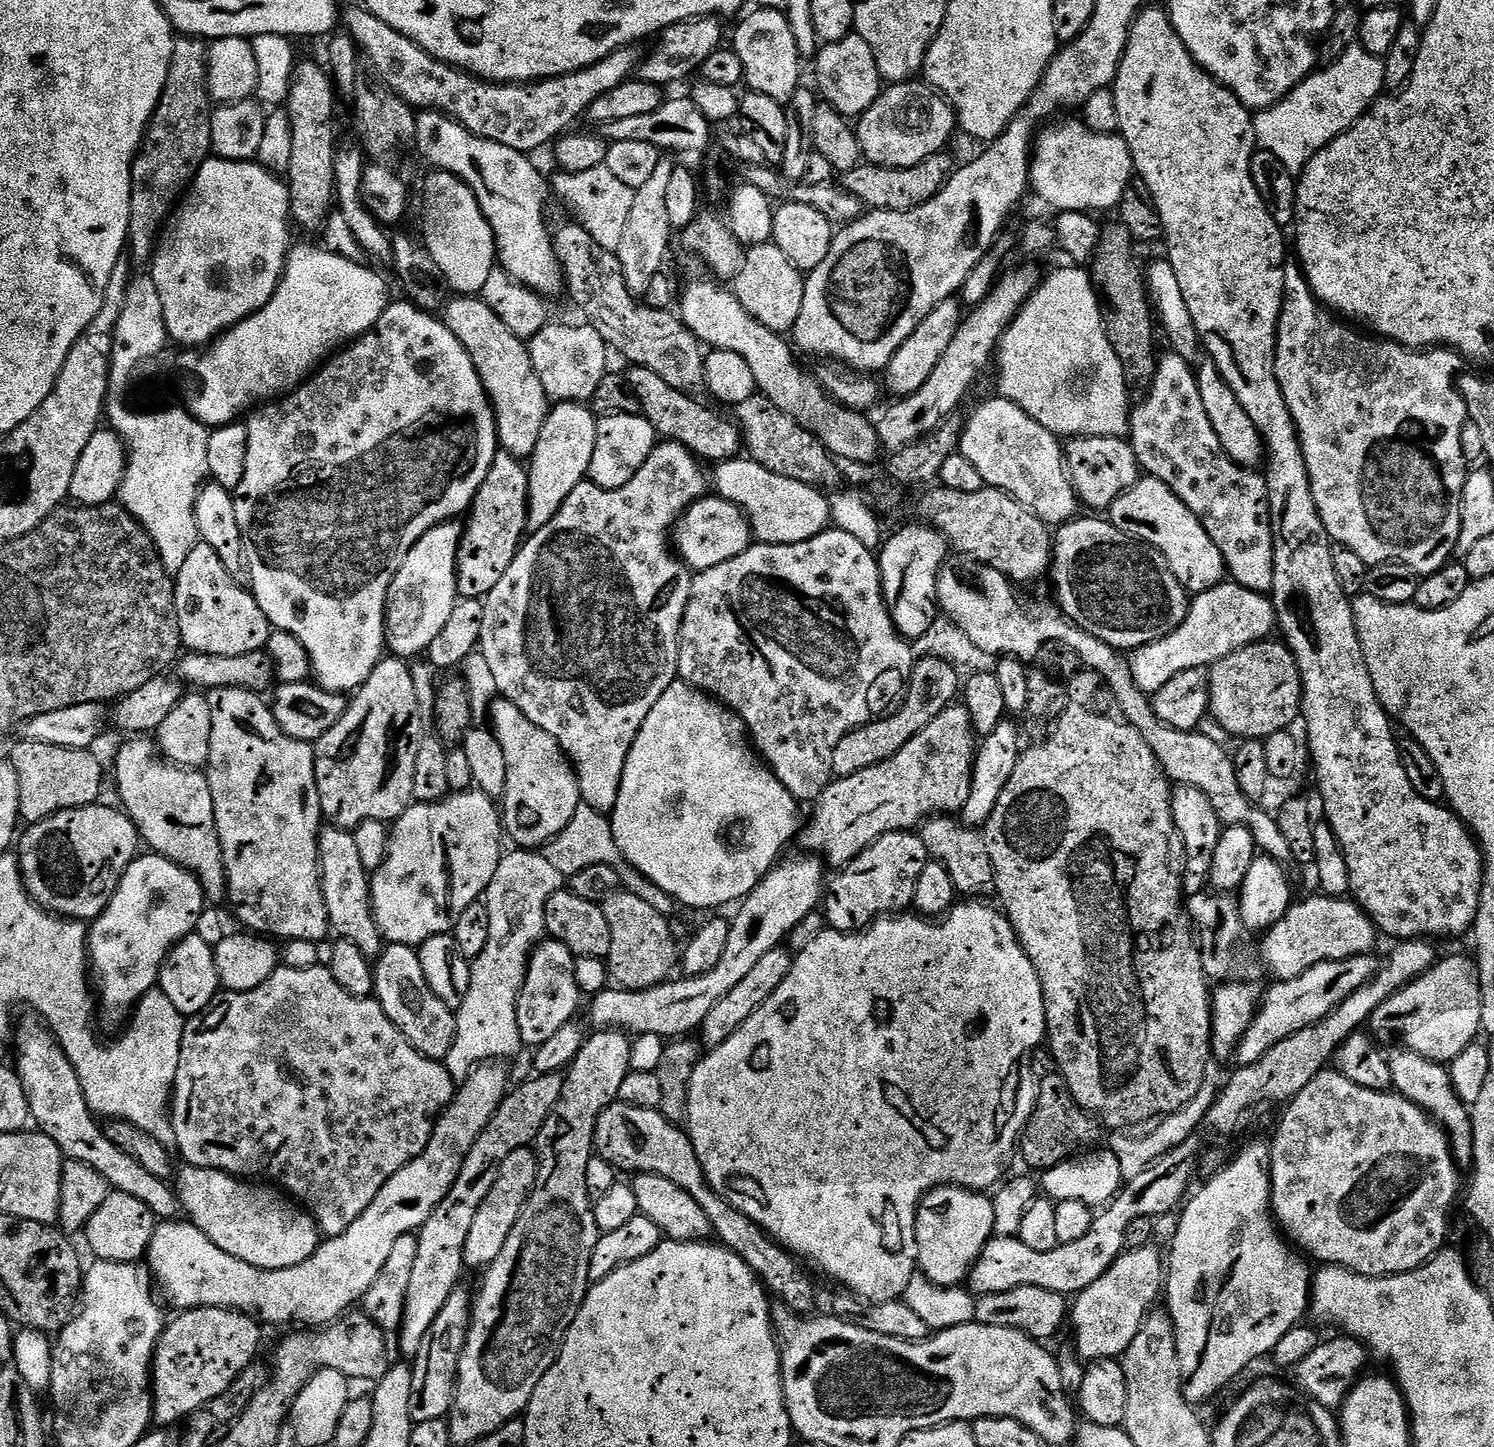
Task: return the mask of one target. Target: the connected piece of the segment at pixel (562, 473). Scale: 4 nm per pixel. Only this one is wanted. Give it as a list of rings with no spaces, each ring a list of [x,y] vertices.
[[[556,404],[549,411],[538,446],[527,465],[529,533],[542,530],[562,510],[562,502],[574,494],[579,484],[585,483],[590,458],[594,458],[594,438],[598,438],[597,419],[597,413],[588,404]]]

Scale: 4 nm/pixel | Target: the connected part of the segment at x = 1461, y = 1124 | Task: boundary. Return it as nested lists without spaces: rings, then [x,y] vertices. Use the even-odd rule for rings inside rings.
[[[1399,1051],[1387,1057],[1392,1075],[1392,1088],[1399,1095],[1417,1104],[1419,1108],[1423,1108],[1447,1132],[1448,1142],[1452,1146],[1452,1155],[1456,1157],[1457,1165],[1471,1165],[1476,1154],[1472,1137],[1472,1113],[1469,1105],[1462,1103],[1458,1098],[1452,1085],[1452,1075],[1447,1067],[1439,1060],[1422,1058],[1417,1052]]]

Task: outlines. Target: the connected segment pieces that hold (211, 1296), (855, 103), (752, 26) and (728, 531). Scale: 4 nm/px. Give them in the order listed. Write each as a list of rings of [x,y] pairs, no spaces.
[[[168,1220],[165,1224],[164,1221],[157,1223],[146,1253],[147,1267],[159,1291],[161,1293],[164,1291],[177,1304],[177,1309],[235,1308],[238,1312],[247,1312],[259,1318],[265,1325],[266,1323],[288,1324],[293,1320],[297,1326],[304,1326],[306,1321],[312,1320],[312,1264],[298,1262],[298,1266],[290,1266],[282,1270],[250,1266],[250,1262],[242,1262],[234,1258],[234,1254],[226,1254],[226,1250],[210,1242],[210,1238],[206,1238],[204,1231],[195,1224],[183,1223],[179,1224],[176,1220]]]
[[[849,34],[833,44],[824,44],[814,57],[816,80],[820,83],[818,92],[827,103],[831,104],[847,118],[858,118],[880,96],[882,81],[874,50],[866,46],[860,36]]]
[[[757,7],[736,28],[736,37],[730,40],[738,58],[744,67],[743,83],[758,94],[766,94],[780,104],[787,104],[790,98],[801,88],[800,63],[802,57],[790,31],[790,22],[781,9]]]
[[[718,494],[705,495],[703,500],[692,503],[684,511],[684,515],[677,520],[674,529],[675,551],[679,559],[683,560],[693,573],[722,566],[722,562],[730,562],[730,558],[738,558],[738,554],[751,548],[753,543],[752,528],[743,512],[736,504],[723,500]]]

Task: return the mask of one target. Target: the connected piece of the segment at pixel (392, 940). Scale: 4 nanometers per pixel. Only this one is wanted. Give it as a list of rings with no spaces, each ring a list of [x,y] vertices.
[[[469,790],[466,792],[452,792],[443,800],[434,800],[430,804],[413,803],[404,813],[391,825],[388,838],[388,853],[379,869],[371,873],[372,882],[372,913],[376,915],[376,921],[380,927],[380,935],[384,937],[388,944],[410,944],[419,946],[430,938],[443,936],[451,933],[456,927],[458,918],[462,910],[466,910],[471,903],[479,901],[487,893],[490,882],[494,878],[494,870],[498,870],[498,862],[502,855],[500,848],[500,832],[502,836],[502,812],[497,801],[479,790]]]

